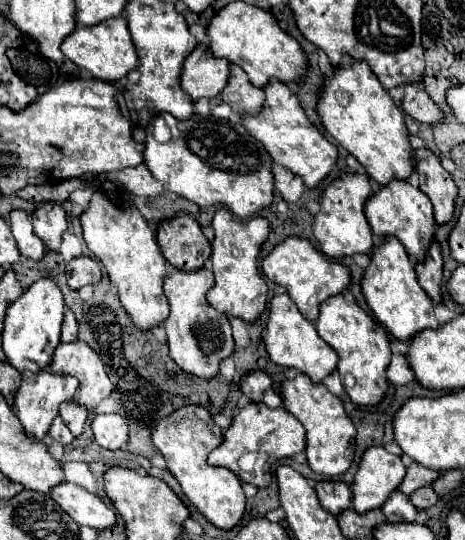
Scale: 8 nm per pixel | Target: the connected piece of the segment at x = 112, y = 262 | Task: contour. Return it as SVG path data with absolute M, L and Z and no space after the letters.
M97 190L89 208L81 216L81 226L87 248L107 270L109 280L117 288L119 300L133 324L145 332L161 326L169 316L169 304L163 296L163 280L169 274L167 260L163 258L159 244L155 242L151 226L145 222L135 204L117 208L101 190Z

